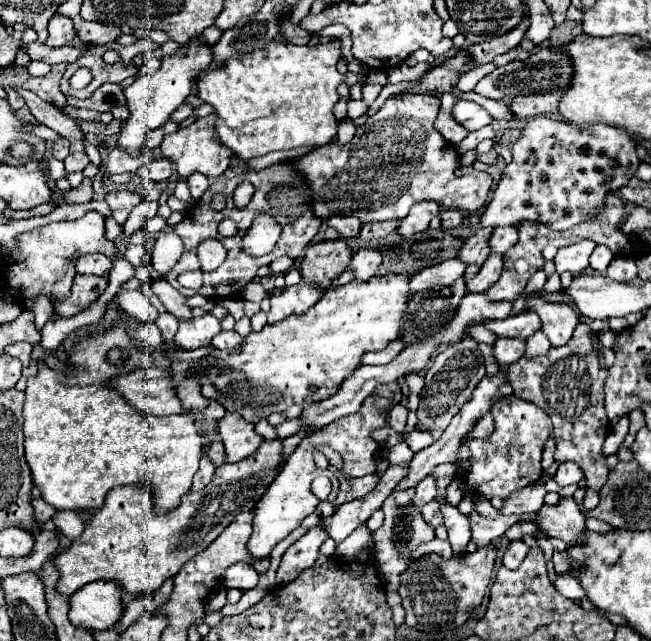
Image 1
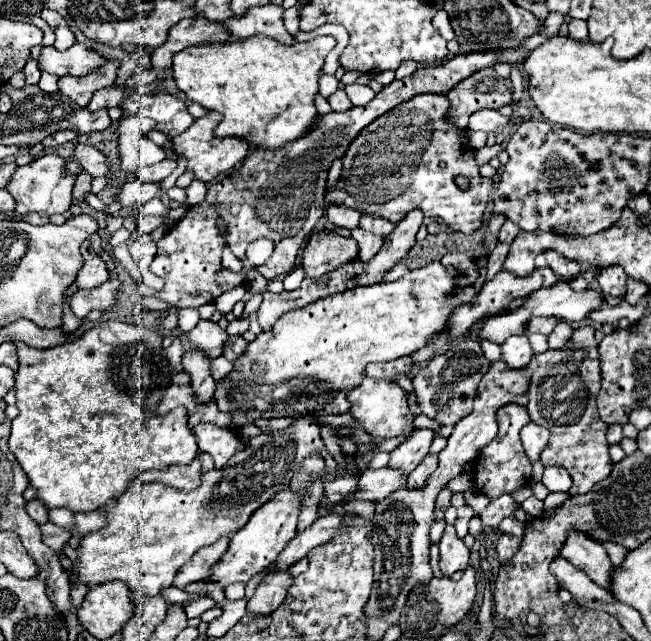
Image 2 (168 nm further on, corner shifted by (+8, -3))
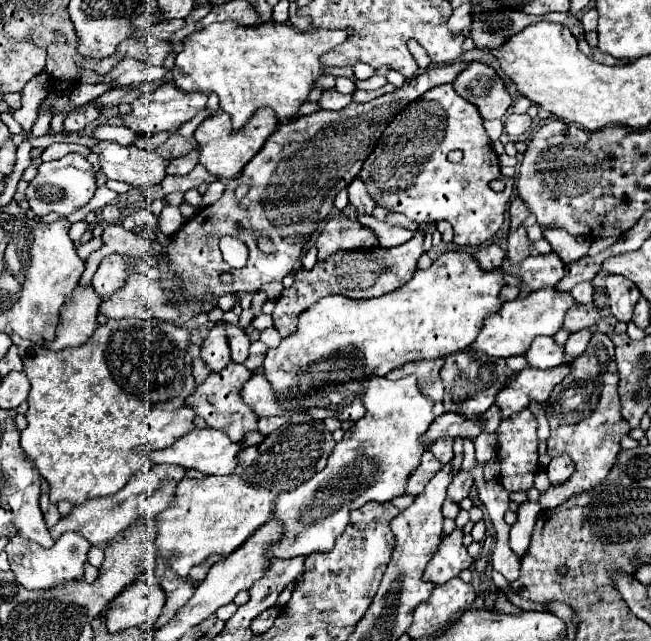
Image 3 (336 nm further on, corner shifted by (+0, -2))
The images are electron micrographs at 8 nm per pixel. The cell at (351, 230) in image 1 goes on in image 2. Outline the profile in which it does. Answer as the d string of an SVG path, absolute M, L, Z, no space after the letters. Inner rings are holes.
M329 206L327 208L327 220L337 228L353 230L353 228L357 228L359 218L361 218L361 212L345 208L345 206Z

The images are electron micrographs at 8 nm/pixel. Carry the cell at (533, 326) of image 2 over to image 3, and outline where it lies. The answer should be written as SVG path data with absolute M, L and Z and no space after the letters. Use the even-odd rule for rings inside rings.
M593 303L591 305L579 305L579 307L573 307L573 311L567 311L565 327L575 333L581 329L595 327L599 319L601 319L601 313Z

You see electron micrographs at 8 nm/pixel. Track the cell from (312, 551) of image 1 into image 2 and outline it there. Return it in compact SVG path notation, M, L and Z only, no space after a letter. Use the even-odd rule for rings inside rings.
M271 570L265 574L261 584L257 586L253 598L247 600L247 612L251 614L269 614L273 612L287 596L289 586L293 584L293 576L289 570Z

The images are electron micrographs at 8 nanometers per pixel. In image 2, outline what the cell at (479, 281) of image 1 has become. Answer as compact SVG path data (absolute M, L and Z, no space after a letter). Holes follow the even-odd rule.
M497 244L497 248L489 254L489 258L487 258L487 280L493 278L501 270L507 252L509 252L507 244Z

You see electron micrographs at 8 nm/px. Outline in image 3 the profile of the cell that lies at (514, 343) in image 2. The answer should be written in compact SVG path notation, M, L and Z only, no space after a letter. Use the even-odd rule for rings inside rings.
M537 337L531 343L525 357L531 367L549 369L549 367L557 367L565 361L565 349L553 337Z

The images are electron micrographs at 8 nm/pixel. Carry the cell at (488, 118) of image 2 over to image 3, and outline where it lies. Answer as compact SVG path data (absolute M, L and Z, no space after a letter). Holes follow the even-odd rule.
M513 113L513 115L505 117L505 131L511 137L519 137L519 135L527 133L531 129L531 125L533 125L533 119L527 113L525 115L515 115Z

